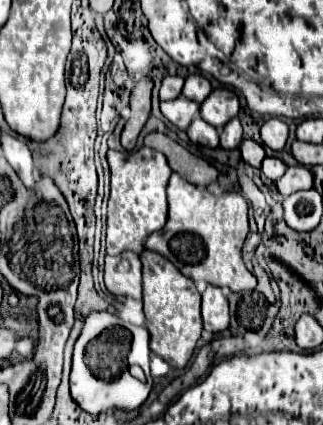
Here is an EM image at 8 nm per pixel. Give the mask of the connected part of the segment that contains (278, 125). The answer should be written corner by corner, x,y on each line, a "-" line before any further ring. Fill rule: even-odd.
269,119
261,127
261,139
273,151
281,151
287,143
287,125
281,119

